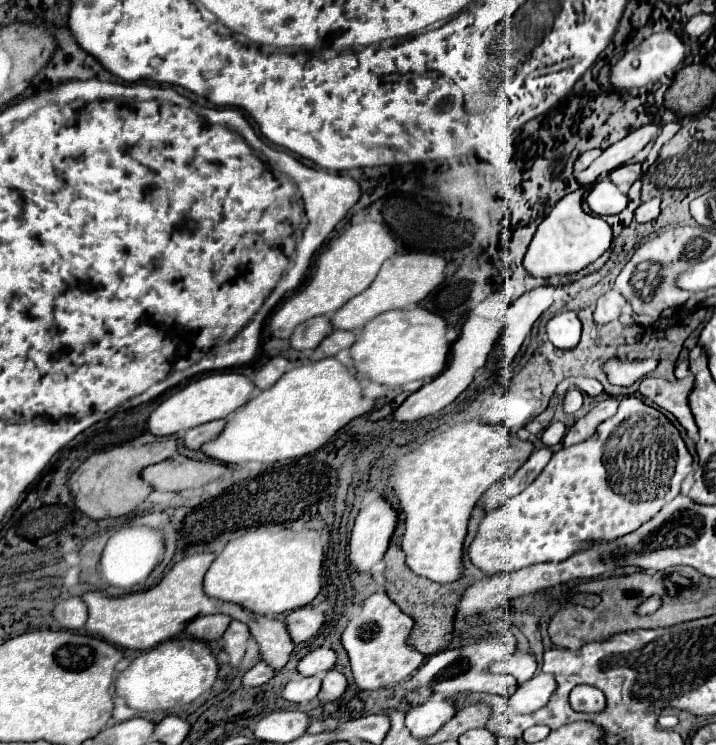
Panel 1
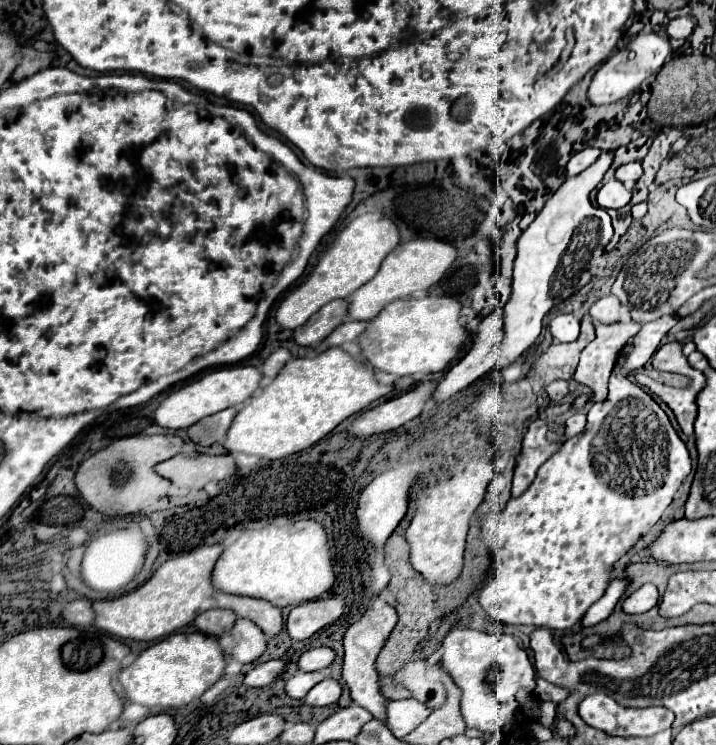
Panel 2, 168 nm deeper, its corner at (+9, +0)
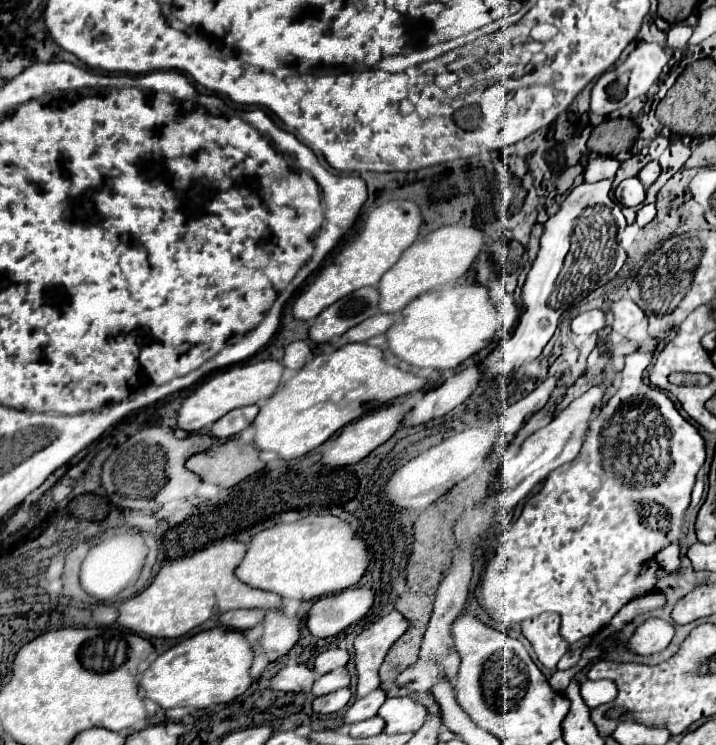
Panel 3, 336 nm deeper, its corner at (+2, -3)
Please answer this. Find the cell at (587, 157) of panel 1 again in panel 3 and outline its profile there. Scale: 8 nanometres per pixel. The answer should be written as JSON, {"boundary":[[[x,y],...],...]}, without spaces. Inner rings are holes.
{"boundary":[[[592,156],[588,164],[584,166],[584,180],[586,182],[598,182],[604,178],[614,178],[620,162],[610,156]]]}

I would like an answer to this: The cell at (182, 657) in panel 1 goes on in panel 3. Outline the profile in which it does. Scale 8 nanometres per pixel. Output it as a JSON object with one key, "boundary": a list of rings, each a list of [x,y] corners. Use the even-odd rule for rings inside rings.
{"boundary":[[[212,628],[184,638],[184,642],[178,642],[160,654],[142,674],[138,686],[144,690],[144,696],[156,702],[160,708],[208,708],[212,704],[226,704],[244,694],[252,684],[248,674],[252,658],[254,652],[244,640],[242,632]]]}

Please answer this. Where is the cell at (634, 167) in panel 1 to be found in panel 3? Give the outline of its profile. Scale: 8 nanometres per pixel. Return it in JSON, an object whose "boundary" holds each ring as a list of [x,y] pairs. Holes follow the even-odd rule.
{"boundary":[[[654,160],[654,162],[646,164],[646,166],[638,172],[638,180],[644,184],[644,188],[650,188],[652,182],[658,178],[658,174],[660,174],[660,164]]]}

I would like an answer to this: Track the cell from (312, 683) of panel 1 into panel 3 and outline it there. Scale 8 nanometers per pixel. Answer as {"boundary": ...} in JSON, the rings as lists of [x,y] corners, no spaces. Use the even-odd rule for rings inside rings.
{"boundary":[[[332,670],[332,672],[320,676],[320,678],[314,682],[312,694],[314,694],[314,696],[322,696],[322,694],[326,694],[326,690],[332,690],[332,692],[334,692],[334,690],[338,690],[338,688],[348,686],[348,682],[350,682],[350,674],[348,674],[346,670]]]}

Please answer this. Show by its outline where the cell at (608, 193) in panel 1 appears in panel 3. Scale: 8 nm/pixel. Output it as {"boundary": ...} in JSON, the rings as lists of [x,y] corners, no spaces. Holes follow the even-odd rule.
{"boundary":[[[628,178],[614,190],[614,196],[622,206],[640,206],[644,202],[644,194],[646,190],[638,178]]]}

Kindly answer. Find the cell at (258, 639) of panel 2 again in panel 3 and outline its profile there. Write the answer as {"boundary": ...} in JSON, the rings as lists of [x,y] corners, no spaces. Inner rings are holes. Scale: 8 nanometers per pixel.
{"boundary":[[[266,612],[264,620],[262,620],[264,632],[258,640],[262,654],[274,662],[276,658],[284,656],[298,640],[300,636],[300,628],[298,628],[298,620],[286,612]]]}

